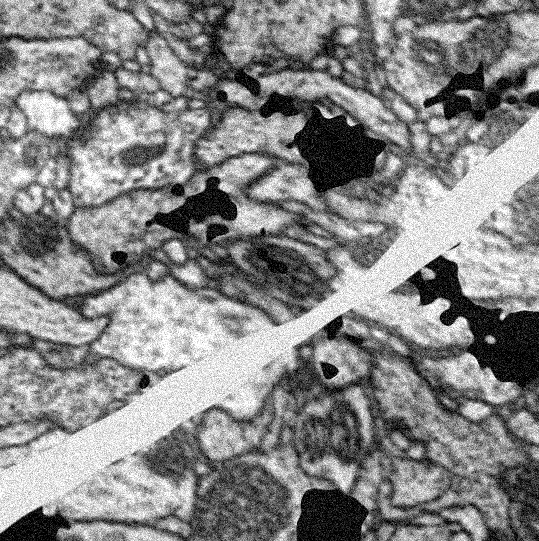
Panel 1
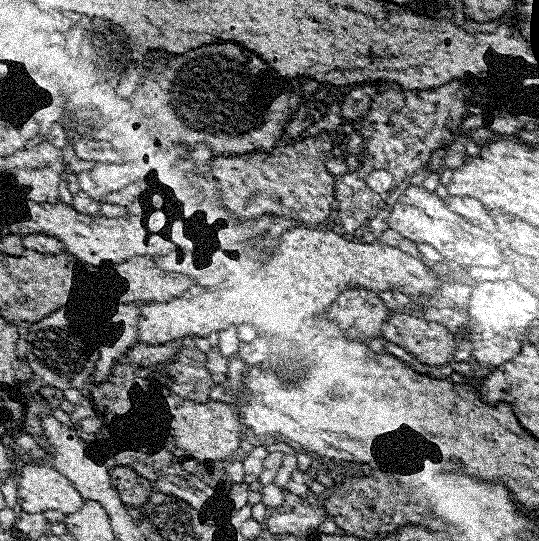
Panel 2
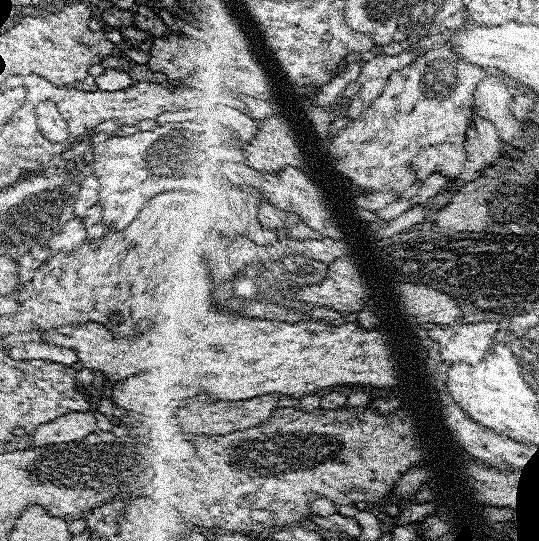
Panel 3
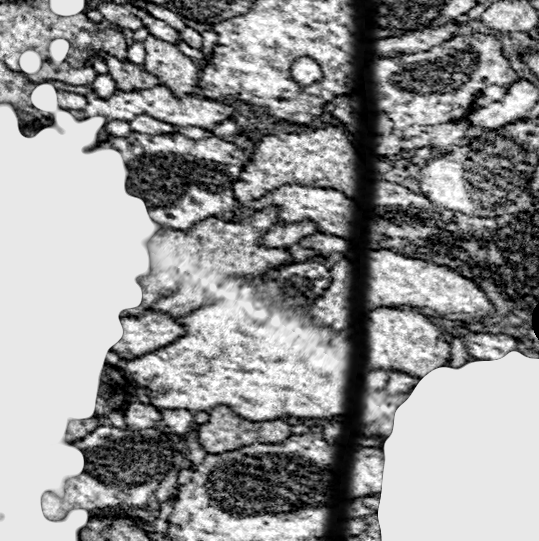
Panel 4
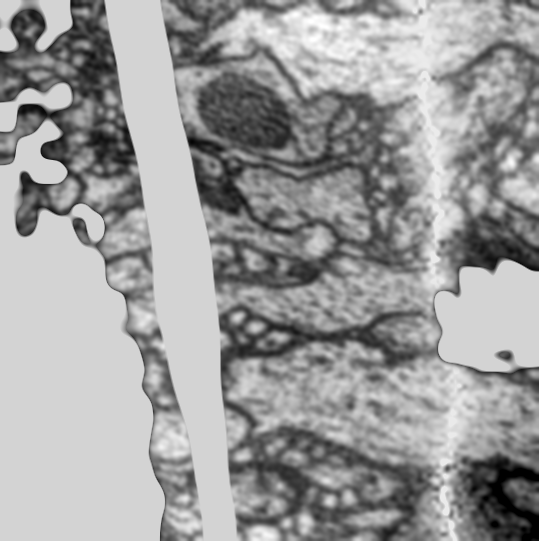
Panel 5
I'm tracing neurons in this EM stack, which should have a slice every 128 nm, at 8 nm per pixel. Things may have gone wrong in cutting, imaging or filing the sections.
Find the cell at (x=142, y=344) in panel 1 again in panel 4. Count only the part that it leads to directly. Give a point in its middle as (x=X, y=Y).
(x=222, y=362)

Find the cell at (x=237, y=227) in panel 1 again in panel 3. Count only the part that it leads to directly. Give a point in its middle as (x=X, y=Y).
(x=133, y=279)

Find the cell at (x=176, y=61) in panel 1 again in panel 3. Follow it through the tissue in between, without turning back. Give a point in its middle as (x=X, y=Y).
(x=179, y=58)

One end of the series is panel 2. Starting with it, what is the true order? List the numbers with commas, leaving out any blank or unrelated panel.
2, 5, 3, 4, 1

